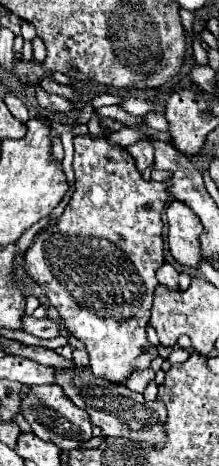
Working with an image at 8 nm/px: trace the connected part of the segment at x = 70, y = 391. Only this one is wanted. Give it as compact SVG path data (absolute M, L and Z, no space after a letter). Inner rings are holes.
M57 370L55 384L59 384L65 392L65 396L79 408L87 410L91 416L91 424L99 426L103 436L113 438L127 438L131 442L143 442L143 444L163 444L165 438L165 422L167 422L167 408L163 408L163 402L157 400L145 400L143 394L129 390L127 386L115 386L107 382L105 378L97 378L91 374L91 370Z

